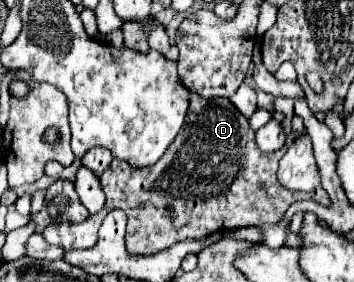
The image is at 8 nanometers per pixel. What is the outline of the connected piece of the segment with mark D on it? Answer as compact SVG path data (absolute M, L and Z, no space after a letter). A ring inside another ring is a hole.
M191 93L189 111L185 125L181 127L175 141L169 145L169 149L163 153L163 157L143 169L133 169L129 163L121 159L113 159L109 169L101 175L101 189L105 193L105 207L89 215L83 223L61 223L61 225L49 225L43 231L43 237L57 247L69 249L89 249L97 241L97 231L105 215L113 209L123 209L127 213L127 235L125 245L129 253L133 255L153 255L163 249L169 249L173 243L183 239L203 239L211 233L229 233L239 227L247 225L271 225L279 223L287 207L301 199L311 199L323 207L329 205L329 197L325 189L319 185L311 193L299 193L285 189L277 181L277 163L285 155L287 147L283 147L277 153L261 153L255 145L255 131L249 127L249 119L243 117L235 105L231 105L229 99L203 99L197 93Z

